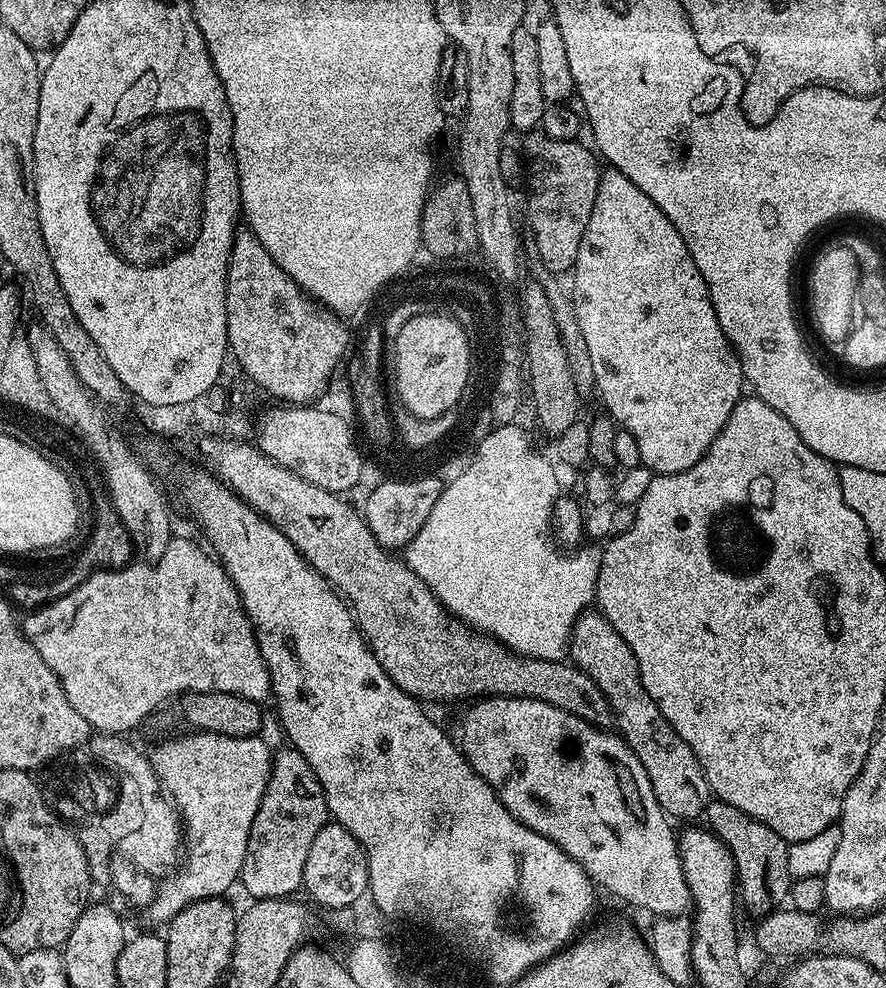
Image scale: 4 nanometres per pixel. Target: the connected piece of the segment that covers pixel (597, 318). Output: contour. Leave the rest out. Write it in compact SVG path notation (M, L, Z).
M615 170L605 171L600 177L598 194L594 198L594 210L590 214L586 234L582 234L582 246L578 246L578 258L572 278L570 291L574 314L578 320L578 327L582 330L586 350L590 354L590 366L594 366L596 392L608 407L605 408L607 415L611 416L619 427L634 434L634 442L638 442L641 465L651 468L653 473L690 470L690 466L694 466L704 457L714 438L726 426L734 406L742 398L743 392L740 391L745 391L746 381L740 359L737 358L736 351L732 349L731 342L718 322L718 314L714 314L708 287L702 274L698 274L698 266L694 266L694 258L690 258L690 250L686 250L686 242L682 242L682 234L674 230L670 218L666 218L666 214L662 214L656 203L646 198L646 194L642 194L642 190L638 190L638 186L630 182L630 178Z

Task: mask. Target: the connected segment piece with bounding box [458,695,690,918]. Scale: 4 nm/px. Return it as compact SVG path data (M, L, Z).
M489 695L487 698L477 699L473 704L476 705L465 714L464 725L460 728L460 736L458 735L462 751L472 769L495 790L502 806L506 806L506 810L510 810L510 814L519 824L525 824L530 830L550 838L550 842L557 844L570 859L582 866L582 870L589 876L593 884L599 886L603 891L605 888L610 895L625 900L630 907L641 908L644 912L652 912L653 917L680 918L685 915L684 911L685 913L689 911L688 887L684 871L681 868L678 836L675 831L672 833L673 821L662 810L662 806L658 806L658 798L654 798L654 790L650 786L650 778L646 778L646 770L642 766L642 762L638 762L638 758L629 750L628 744L623 738L615 731L605 730L603 727L586 722L572 712L562 710L553 704L547 704L545 700L532 700L528 696Z

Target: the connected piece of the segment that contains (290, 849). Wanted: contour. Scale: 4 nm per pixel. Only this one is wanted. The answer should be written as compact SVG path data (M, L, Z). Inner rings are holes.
M284 746L281 752L277 751L273 755L272 769L268 775L266 790L260 799L258 814L254 814L254 822L250 826L246 858L240 871L239 883L244 884L253 901L288 898L296 894L296 891L301 891L310 845L314 843L318 830L322 830L322 826L329 823L329 820L326 798L314 770L310 770L310 762L306 762L306 758L302 758L296 748Z

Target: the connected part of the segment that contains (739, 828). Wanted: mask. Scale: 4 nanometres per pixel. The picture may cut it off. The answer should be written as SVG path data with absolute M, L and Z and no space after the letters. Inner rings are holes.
M712 798L703 819L712 835L728 847L736 863L738 877L738 896L756 918L763 918L781 907L780 903L788 900L788 890L792 887L794 877L788 869L788 841L784 840L770 826L758 822L758 818L750 818L750 814L742 814L738 806L730 806L730 802Z

